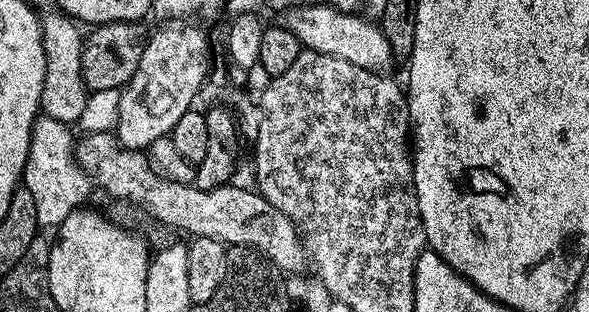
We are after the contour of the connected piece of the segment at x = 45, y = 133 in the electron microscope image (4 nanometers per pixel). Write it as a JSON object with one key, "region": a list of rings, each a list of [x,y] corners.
{"region":[[[40,115],[32,128],[31,144],[29,145],[28,162],[22,174],[22,185],[31,194],[35,203],[36,220],[40,227],[56,228],[71,214],[86,205],[85,200],[93,189],[92,179],[88,174],[82,172],[77,165],[75,157],[75,134],[71,132],[72,127],[63,121],[54,120],[45,115]]]}

